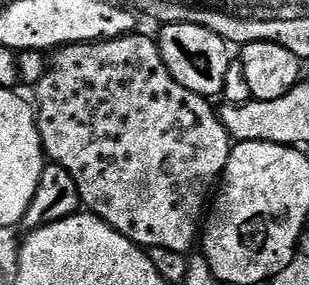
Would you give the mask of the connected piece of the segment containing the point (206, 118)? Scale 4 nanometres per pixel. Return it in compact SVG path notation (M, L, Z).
M134 32L122 38L112 38L106 42L84 42L83 44L71 44L61 46L52 51L45 67L45 74L37 81L35 93L35 113L37 115L37 127L41 137L41 147L45 150L46 159L50 163L62 166L67 172L71 172L71 180L75 180L75 188L79 188L81 205L88 213L97 218L102 218L111 228L115 228L127 240L142 248L171 248L171 252L179 252L188 255L189 249L195 246L199 238L199 231L203 226L203 219L207 214L207 203L218 185L219 179L225 172L225 165L229 159L231 139L223 128L218 111L212 110L210 99L201 98L195 92L183 88L171 76L167 64L163 64L161 49L156 41L142 32Z

